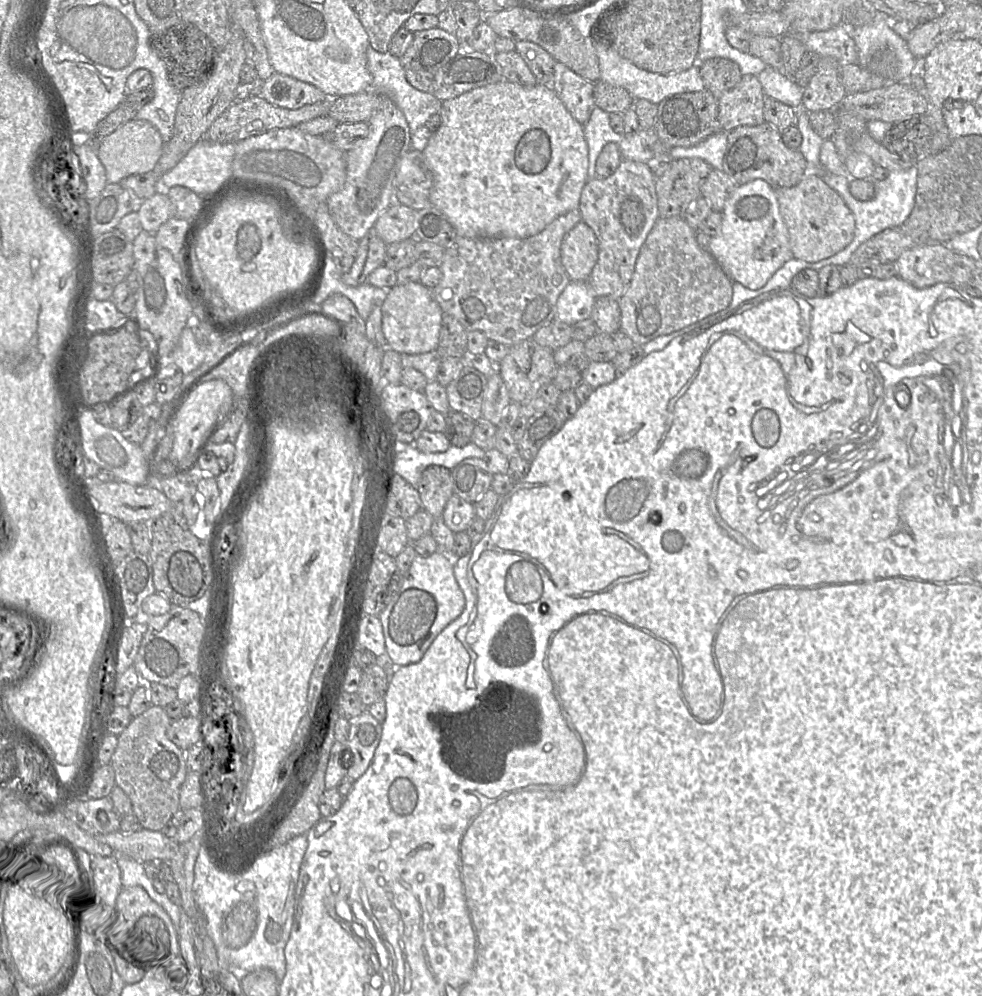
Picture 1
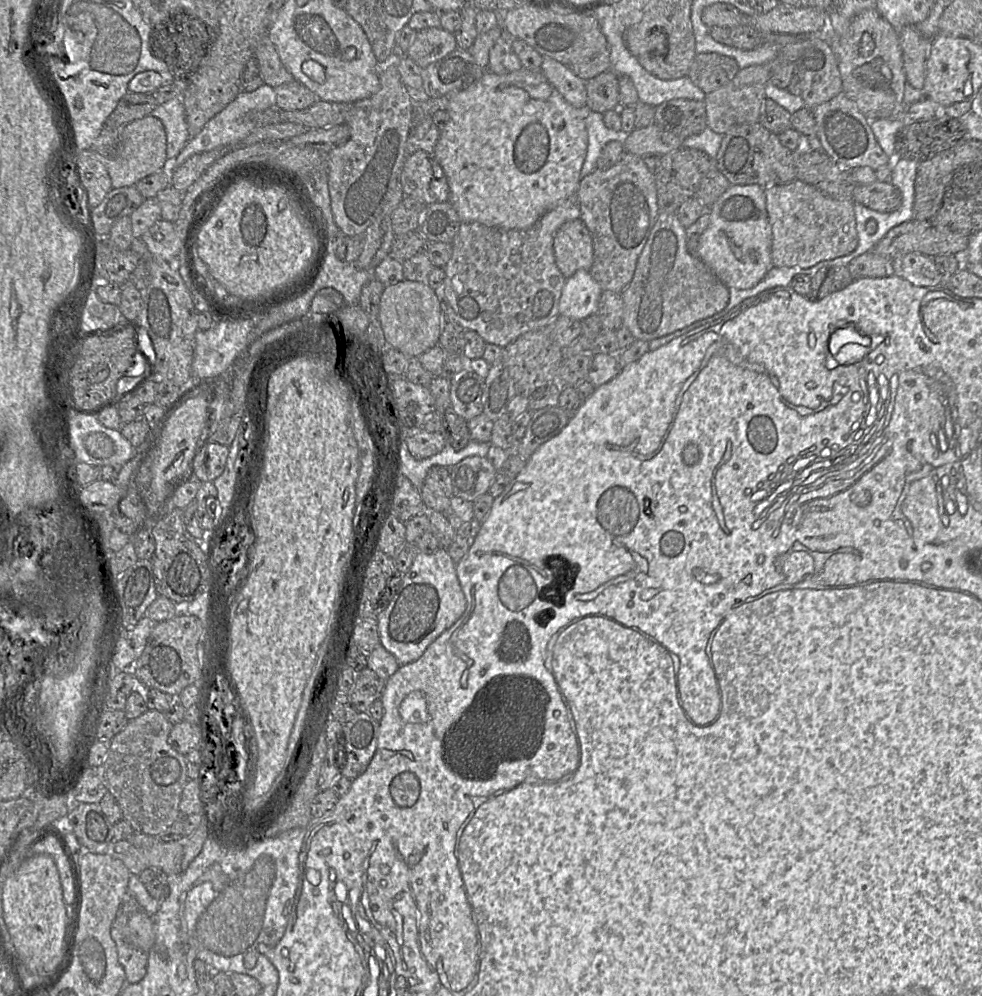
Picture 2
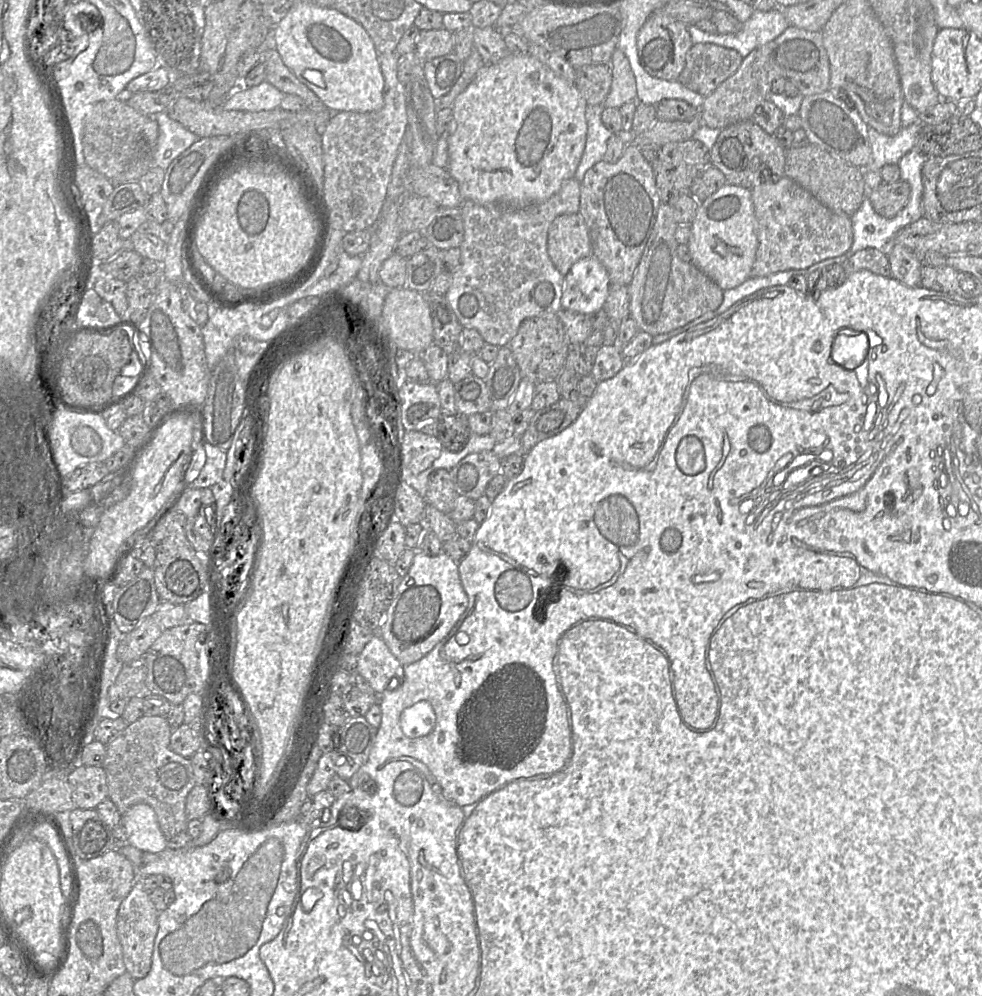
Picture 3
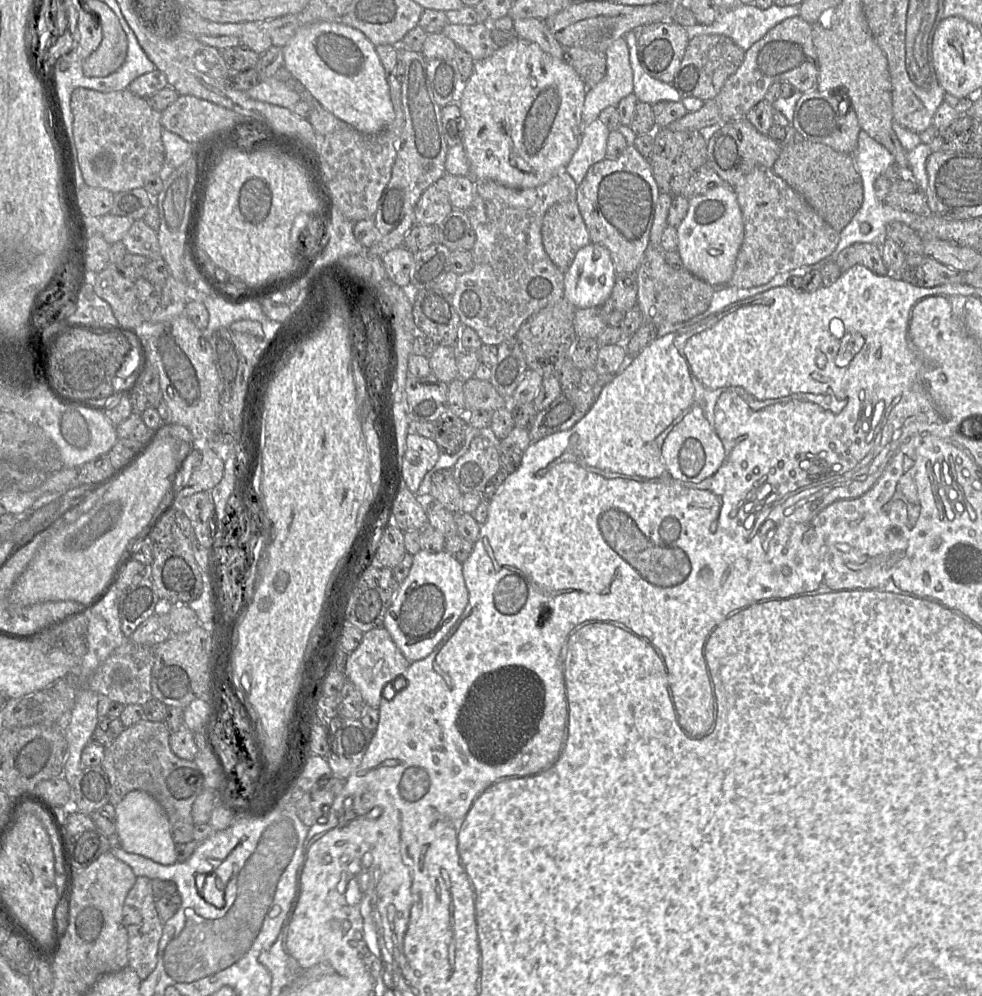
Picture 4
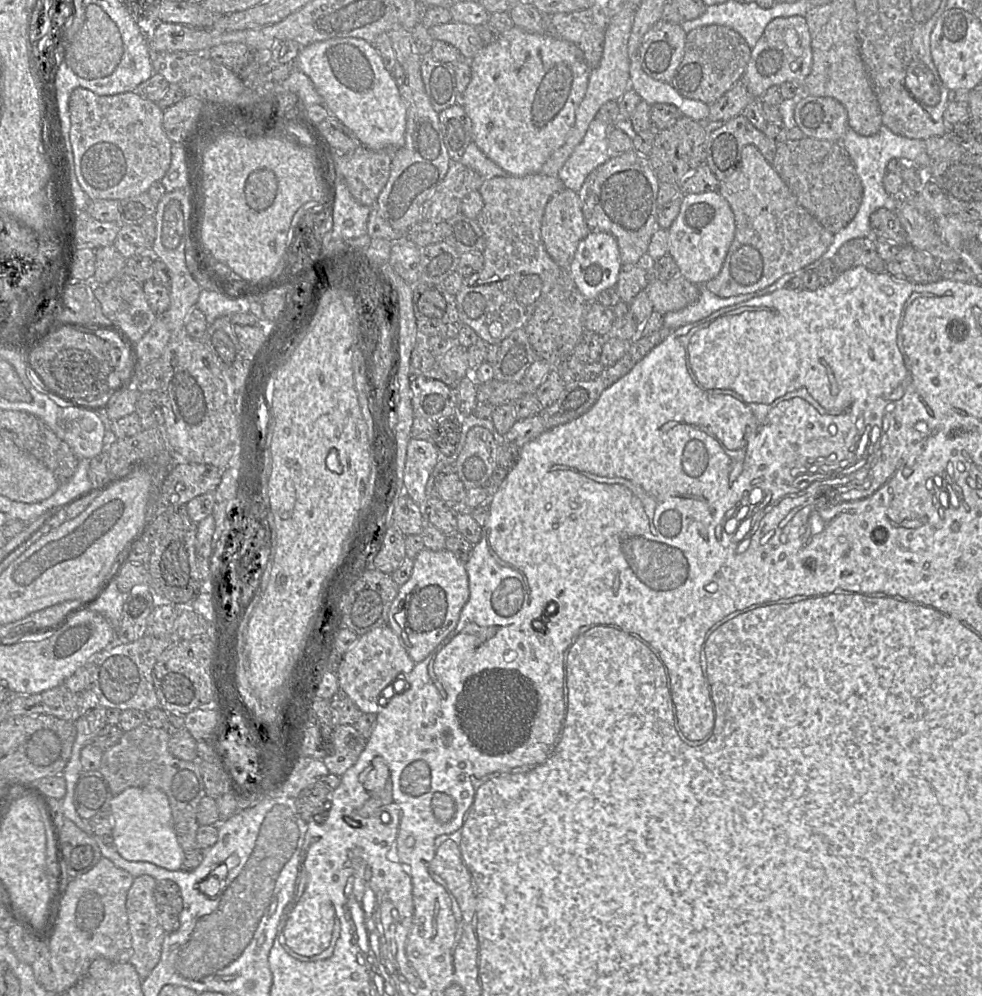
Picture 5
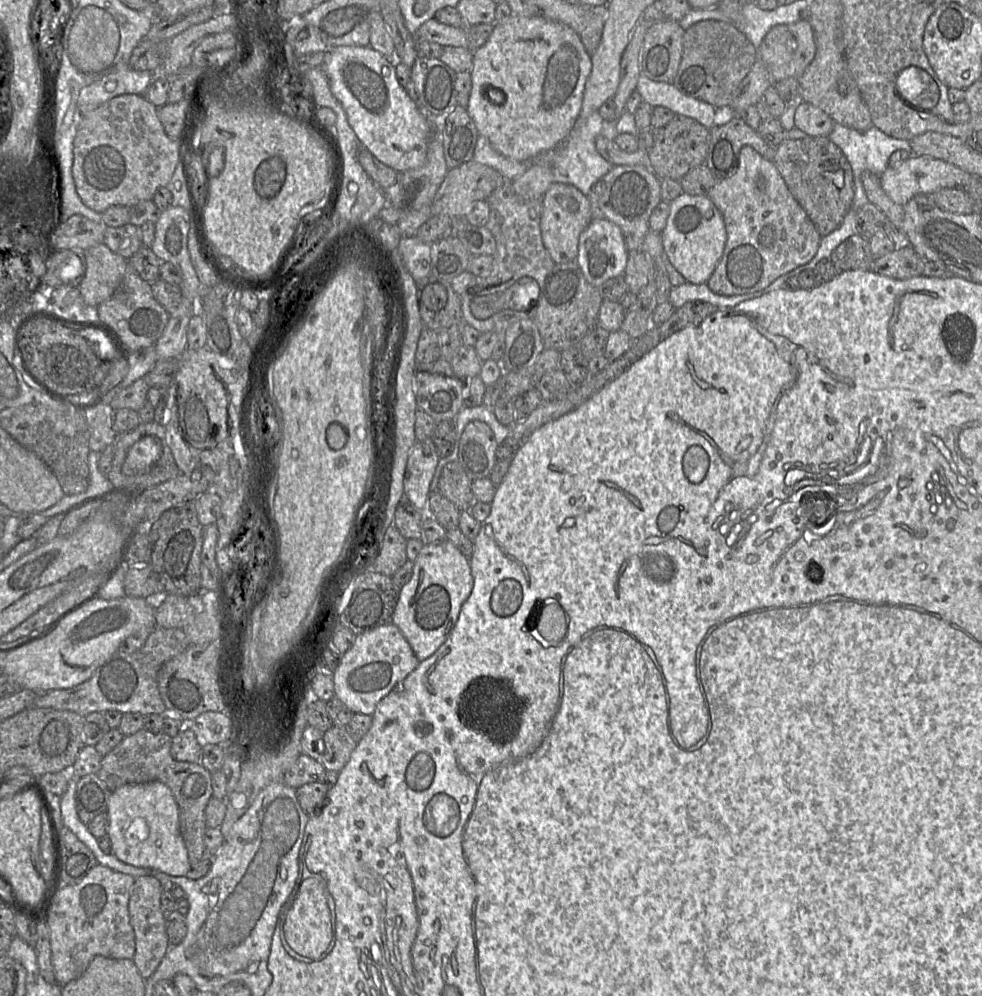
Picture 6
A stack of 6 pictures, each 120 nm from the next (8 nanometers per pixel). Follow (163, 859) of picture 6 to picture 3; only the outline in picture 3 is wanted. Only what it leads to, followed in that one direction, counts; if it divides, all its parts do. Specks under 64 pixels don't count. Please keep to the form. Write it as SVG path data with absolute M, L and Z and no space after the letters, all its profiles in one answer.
M136 804L121 815L121 825L127 834L128 844L142 852L159 853L166 849L154 810L147 804Z

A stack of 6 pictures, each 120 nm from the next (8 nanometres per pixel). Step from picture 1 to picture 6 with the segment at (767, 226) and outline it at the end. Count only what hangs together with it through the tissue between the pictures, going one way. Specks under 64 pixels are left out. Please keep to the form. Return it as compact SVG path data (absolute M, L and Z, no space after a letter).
M682 192L670 202L670 213L661 239L668 260L686 282L704 284L722 257L727 232L722 214L707 196L692 196Z

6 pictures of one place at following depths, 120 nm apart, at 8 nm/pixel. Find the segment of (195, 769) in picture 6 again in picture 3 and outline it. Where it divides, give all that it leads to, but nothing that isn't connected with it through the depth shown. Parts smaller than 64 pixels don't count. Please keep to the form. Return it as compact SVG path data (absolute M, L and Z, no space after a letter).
M144 715L128 726L106 746L102 768L106 773L108 798L122 815L136 804L147 804L155 812L165 838L187 827L186 798L195 786L190 758L170 749L172 729L163 716Z

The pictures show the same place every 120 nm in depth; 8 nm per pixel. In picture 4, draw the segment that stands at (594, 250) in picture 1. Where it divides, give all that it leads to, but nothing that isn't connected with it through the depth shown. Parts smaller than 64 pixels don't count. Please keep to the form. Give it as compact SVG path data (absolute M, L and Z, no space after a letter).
M576 201L553 204L543 218L541 235L544 250L562 272L569 268L576 253L591 243Z

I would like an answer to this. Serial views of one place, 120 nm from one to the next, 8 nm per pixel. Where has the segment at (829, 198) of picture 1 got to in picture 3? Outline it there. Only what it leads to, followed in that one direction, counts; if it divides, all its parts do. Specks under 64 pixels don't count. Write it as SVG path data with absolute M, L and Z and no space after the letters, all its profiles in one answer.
M788 177L756 185L751 189L751 197L758 238L751 277L806 269L823 260L843 255L853 244L852 217L828 209Z

